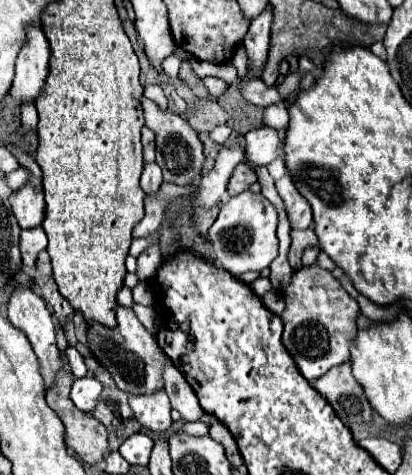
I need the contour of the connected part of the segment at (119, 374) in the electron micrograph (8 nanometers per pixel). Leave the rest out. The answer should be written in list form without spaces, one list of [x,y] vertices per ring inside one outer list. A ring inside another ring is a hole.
[[[117,308],[117,328],[105,328],[101,324],[89,326],[89,350],[95,354],[101,366],[113,376],[115,384],[127,394],[153,394],[163,388],[163,366],[167,362],[153,334],[137,320],[131,308]]]

